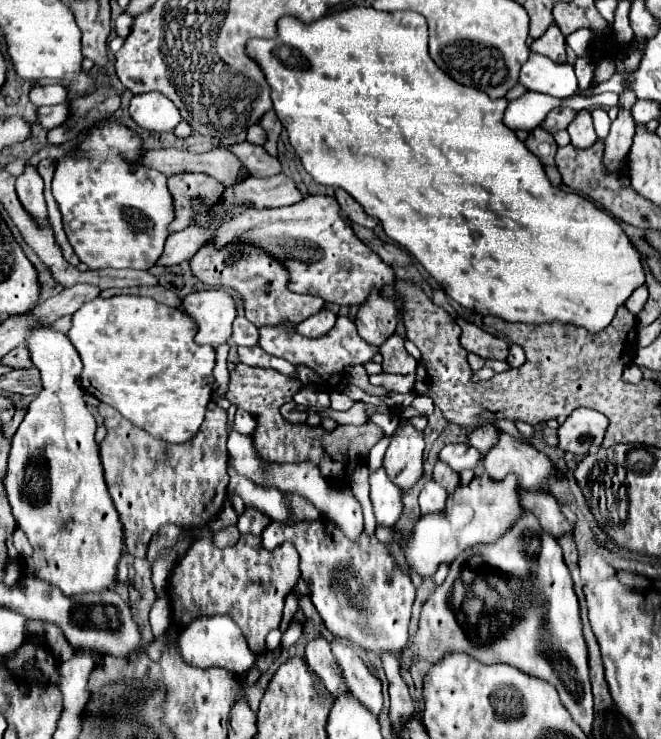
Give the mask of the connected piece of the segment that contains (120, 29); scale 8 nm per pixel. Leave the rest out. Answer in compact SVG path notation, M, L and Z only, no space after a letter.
M122 13L116 19L116 33L118 33L118 37L126 37L130 33L130 25L132 25L132 17L128 17L128 13Z

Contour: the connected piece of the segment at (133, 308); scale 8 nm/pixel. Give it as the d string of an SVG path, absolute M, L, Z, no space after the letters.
M118 295L110 299L96 297L84 303L74 313L68 337L84 363L80 383L86 393L112 405L130 423L150 435L168 443L184 443L198 433L214 391L214 347L198 345L194 333L196 321L188 313L166 307L150 297Z

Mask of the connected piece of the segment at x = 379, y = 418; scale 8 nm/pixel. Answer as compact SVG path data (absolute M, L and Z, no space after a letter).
M374 413L370 416L371 422L378 425L384 432L384 437L391 437L398 428L398 416L393 414Z

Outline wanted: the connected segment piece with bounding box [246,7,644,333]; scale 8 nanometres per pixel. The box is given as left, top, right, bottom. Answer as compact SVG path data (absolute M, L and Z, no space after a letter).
M350 7L344 11L330 13L318 21L302 23L296 17L280 17L276 21L274 39L250 39L246 45L246 55L258 61L268 85L274 111L288 133L290 145L300 157L304 169L320 185L340 187L348 191L370 217L378 217L386 235L400 243L412 257L416 257L426 271L444 287L446 295L466 309L480 315L496 315L504 321L520 323L574 323L588 329L590 333L602 331L614 317L616 309L630 297L630 293L644 283L644 269L640 263L640 253L634 249L630 239L624 235L622 227L606 211L600 211L592 201L566 193L552 187L542 163L534 157L526 145L502 123L504 109L508 101L490 99L486 93L454 83L428 55L428 25L426 19L414 11L376 11L372 7Z

